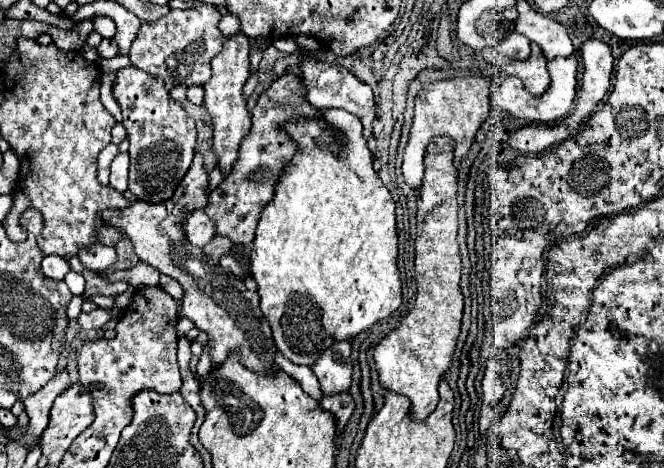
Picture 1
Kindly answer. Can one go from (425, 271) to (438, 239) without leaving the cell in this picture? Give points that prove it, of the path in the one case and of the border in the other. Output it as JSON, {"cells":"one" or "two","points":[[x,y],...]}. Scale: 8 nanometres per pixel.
{"cells":"one","points":[[438,258]]}

